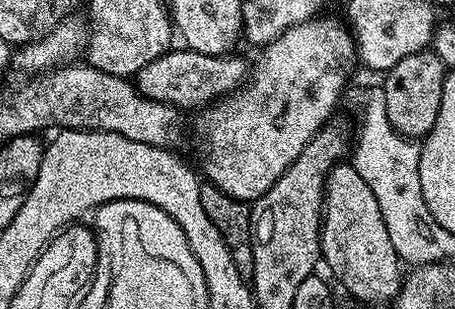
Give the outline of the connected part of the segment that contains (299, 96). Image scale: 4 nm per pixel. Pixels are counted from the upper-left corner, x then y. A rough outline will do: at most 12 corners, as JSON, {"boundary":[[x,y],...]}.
{"boundary":[[313,18],[199,113],[207,183],[254,202],[302,154],[357,67]]}

